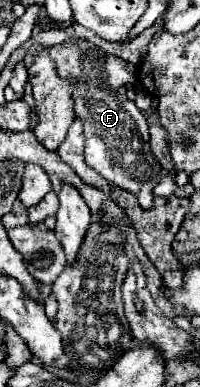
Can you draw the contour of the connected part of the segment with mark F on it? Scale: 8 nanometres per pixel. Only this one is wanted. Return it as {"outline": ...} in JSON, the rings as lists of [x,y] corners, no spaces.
{"outline":[[[66,40],[64,44],[52,46],[50,56],[56,62],[56,68],[60,70],[58,74],[62,78],[72,80],[72,86],[74,86],[74,112],[76,112],[76,116],[80,120],[84,120],[84,136],[86,136],[84,156],[86,156],[86,164],[92,170],[96,170],[102,178],[106,178],[108,182],[136,194],[142,208],[150,208],[152,198],[154,198],[152,188],[160,180],[160,164],[156,164],[156,160],[154,160],[154,156],[150,152],[146,118],[142,116],[142,112],[138,110],[138,106],[132,100],[128,100],[126,96],[122,96],[118,92],[120,86],[124,86],[128,82],[136,82],[136,66],[130,64],[130,62],[124,62],[122,58],[102,54],[92,42],[86,42],[86,40]]]}

